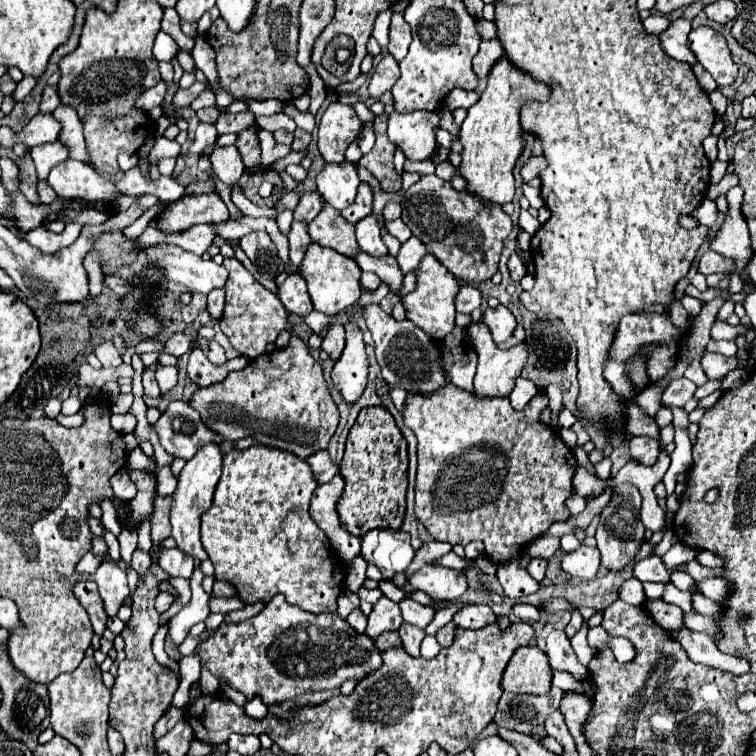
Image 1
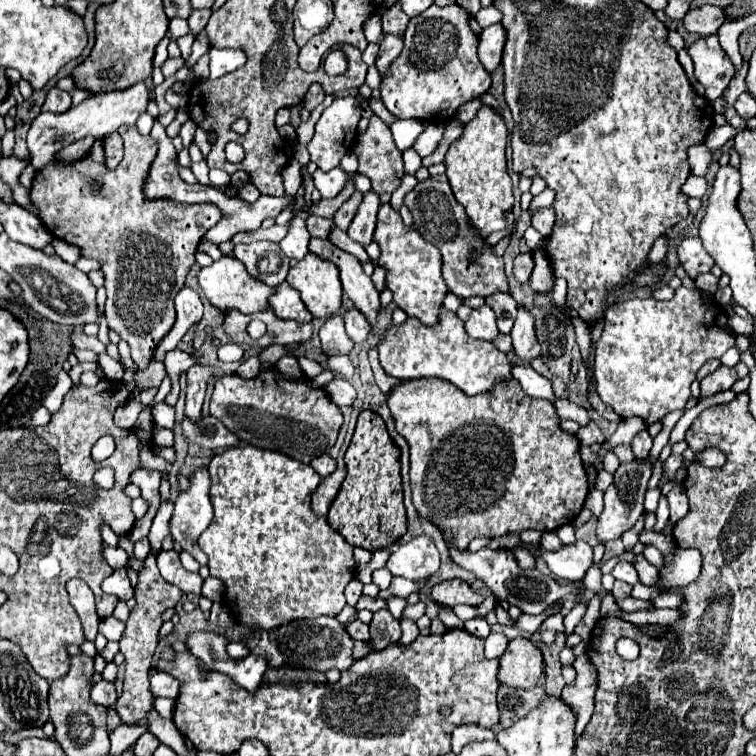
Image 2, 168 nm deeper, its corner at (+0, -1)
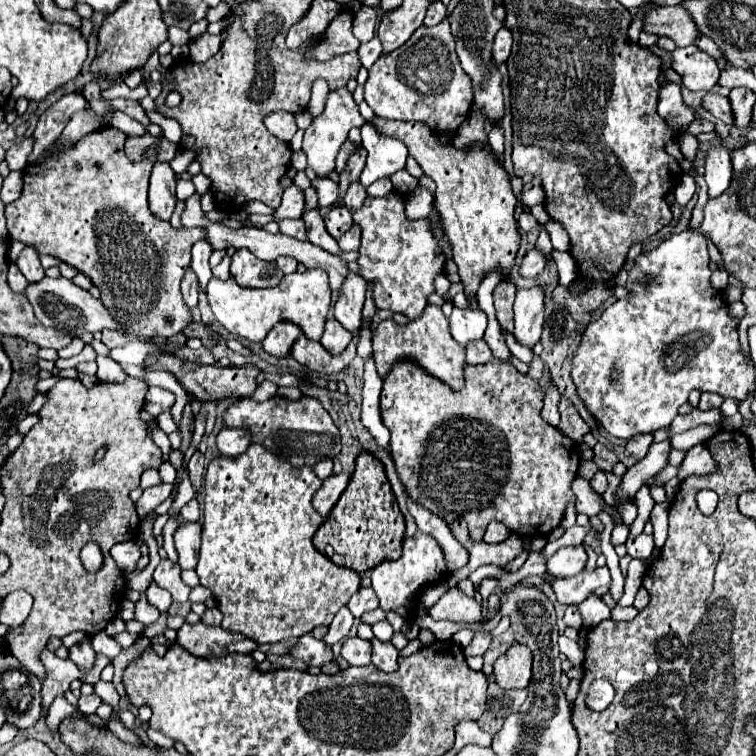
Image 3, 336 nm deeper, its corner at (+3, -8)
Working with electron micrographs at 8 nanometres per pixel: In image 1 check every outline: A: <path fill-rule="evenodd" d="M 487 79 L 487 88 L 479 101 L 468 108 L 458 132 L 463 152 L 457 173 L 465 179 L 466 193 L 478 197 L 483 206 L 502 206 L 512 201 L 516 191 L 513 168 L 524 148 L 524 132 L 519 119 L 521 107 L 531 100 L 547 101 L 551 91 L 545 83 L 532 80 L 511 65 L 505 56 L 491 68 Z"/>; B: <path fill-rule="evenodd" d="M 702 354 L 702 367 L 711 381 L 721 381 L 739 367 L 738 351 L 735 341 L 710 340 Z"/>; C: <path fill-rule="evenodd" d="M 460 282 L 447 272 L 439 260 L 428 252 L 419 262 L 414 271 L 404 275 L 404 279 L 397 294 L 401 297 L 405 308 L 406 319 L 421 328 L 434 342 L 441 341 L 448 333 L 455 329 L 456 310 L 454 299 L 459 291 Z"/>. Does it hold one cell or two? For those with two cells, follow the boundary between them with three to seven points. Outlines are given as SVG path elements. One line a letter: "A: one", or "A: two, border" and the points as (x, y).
A: one
B: two, border (706, 352), (713, 351), (725, 356), (734, 356)
C: two, border (414, 271), (415, 286), (401, 298)

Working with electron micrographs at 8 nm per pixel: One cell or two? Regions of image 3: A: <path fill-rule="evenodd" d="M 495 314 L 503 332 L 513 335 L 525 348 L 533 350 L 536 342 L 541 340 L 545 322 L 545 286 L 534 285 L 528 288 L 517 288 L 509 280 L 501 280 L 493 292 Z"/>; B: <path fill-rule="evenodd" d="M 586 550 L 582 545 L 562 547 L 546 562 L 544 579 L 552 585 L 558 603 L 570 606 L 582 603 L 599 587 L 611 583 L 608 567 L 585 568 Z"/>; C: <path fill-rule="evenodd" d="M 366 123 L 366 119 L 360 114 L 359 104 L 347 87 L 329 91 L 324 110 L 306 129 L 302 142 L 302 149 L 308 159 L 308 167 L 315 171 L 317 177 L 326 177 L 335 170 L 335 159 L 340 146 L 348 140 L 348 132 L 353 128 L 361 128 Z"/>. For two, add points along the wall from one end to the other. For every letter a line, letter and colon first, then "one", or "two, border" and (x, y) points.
A: two, border (517, 288), (512, 304), (513, 334)
B: two, border (585, 568), (573, 576), (553, 576), (547, 571)
C: one

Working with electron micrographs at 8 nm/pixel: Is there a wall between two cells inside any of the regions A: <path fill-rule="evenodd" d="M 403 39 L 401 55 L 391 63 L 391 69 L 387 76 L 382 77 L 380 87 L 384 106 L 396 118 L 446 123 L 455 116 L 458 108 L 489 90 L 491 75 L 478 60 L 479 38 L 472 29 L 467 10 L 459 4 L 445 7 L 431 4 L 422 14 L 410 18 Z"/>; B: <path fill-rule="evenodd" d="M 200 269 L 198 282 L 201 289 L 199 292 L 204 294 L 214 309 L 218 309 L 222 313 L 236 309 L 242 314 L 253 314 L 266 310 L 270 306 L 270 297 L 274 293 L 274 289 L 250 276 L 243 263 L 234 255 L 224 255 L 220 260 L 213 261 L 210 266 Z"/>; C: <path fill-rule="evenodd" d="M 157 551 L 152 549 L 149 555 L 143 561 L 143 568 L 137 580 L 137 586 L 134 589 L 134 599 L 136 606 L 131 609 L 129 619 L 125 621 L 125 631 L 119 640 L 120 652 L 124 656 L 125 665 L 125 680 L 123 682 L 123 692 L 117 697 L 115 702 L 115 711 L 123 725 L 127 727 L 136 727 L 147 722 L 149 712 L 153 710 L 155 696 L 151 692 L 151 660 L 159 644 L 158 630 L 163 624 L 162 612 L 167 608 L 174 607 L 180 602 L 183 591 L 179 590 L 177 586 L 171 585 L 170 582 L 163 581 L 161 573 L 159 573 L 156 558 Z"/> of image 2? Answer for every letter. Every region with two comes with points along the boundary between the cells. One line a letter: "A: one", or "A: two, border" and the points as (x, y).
A: one
B: one
C: one

